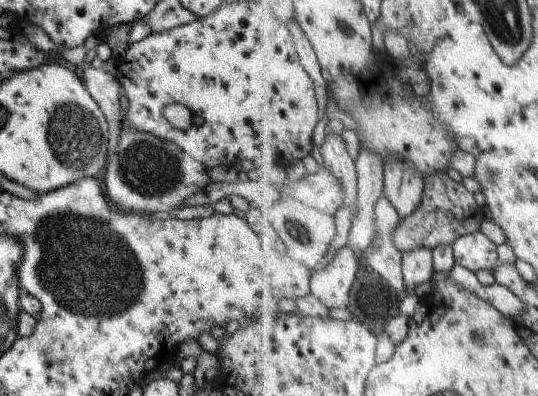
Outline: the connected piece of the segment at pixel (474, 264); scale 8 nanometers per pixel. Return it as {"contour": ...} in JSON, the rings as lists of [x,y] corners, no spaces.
{"contour":[[[482,231],[461,236],[453,244],[455,262],[475,272],[476,270],[494,270],[498,265],[498,245]]]}

